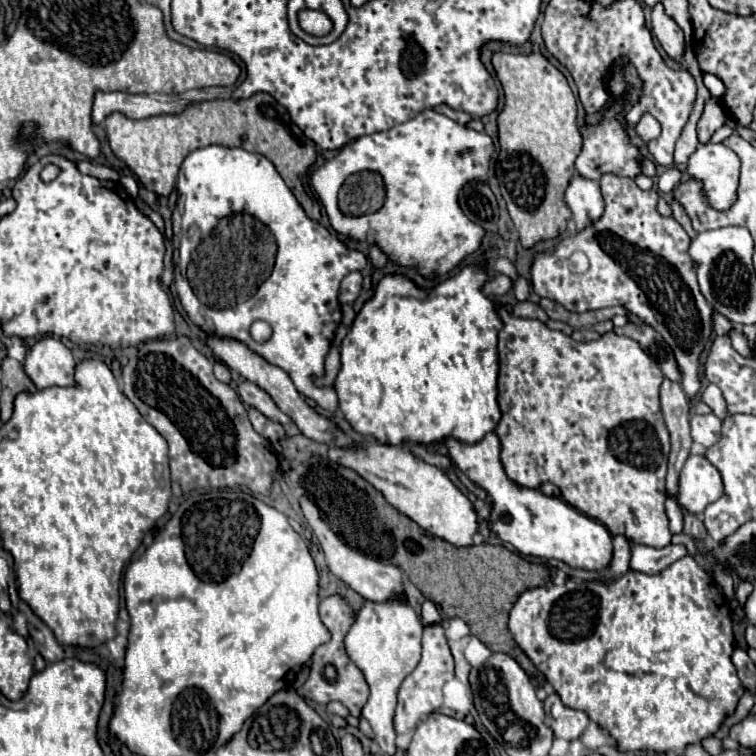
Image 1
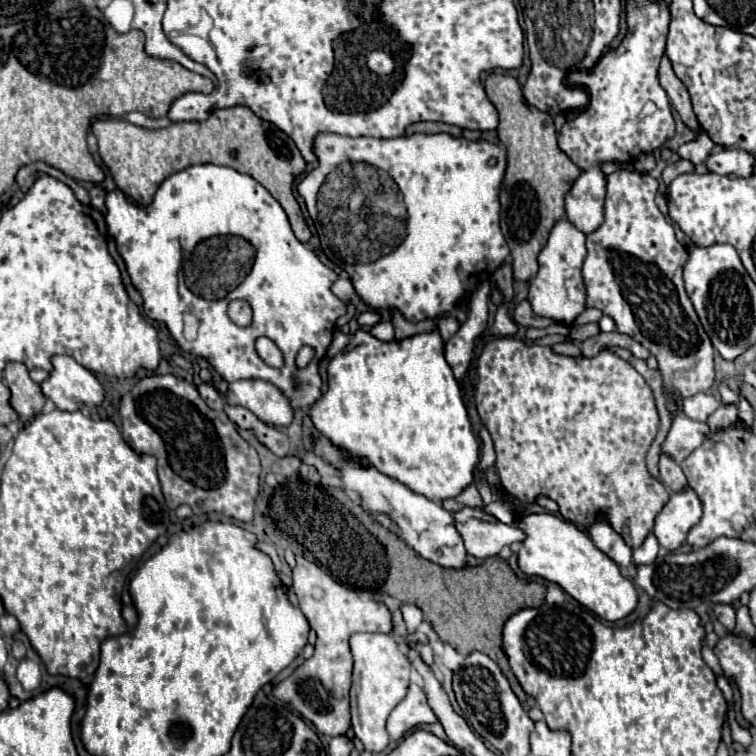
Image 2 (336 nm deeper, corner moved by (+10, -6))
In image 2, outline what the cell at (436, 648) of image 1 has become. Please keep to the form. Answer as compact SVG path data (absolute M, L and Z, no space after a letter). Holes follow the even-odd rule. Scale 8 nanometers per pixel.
M411 684L407 696L389 714L387 732L389 732L391 740L399 742L415 726L419 726L419 724L433 724L433 722L437 722L437 716L429 708L425 692L417 684Z

